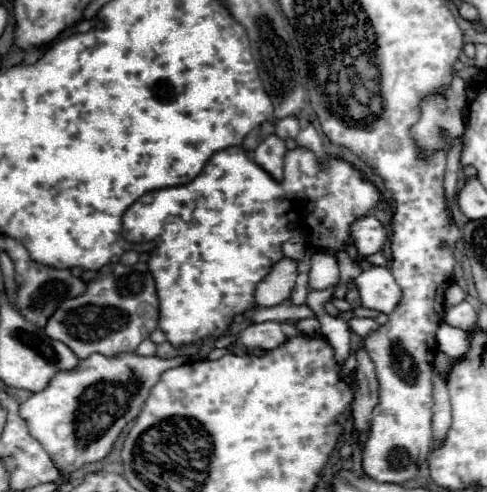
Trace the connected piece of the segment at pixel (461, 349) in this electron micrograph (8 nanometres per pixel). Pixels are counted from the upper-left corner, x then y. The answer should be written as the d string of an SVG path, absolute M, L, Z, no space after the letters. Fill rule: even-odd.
M443 321L437 329L437 343L445 355L461 359L469 351L469 333Z

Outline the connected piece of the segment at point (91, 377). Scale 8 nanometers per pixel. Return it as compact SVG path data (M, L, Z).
M137 353L101 355L81 359L73 371L55 375L45 391L33 393L21 403L21 415L29 425L31 435L43 445L55 467L63 475L71 475L87 463L105 459L123 427L137 419L151 389L157 385L163 371L185 363L187 357L173 359L143 357Z

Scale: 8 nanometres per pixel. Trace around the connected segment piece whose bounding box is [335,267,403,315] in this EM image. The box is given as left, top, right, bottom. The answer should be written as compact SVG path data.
M371 267L367 271L363 271L355 281L339 287L335 291L335 297L343 299L349 291L349 287L353 287L353 283L359 289L361 295L361 305L367 309L375 309L381 313L393 313L395 307L401 303L401 287L397 285L397 281L393 279L389 267Z

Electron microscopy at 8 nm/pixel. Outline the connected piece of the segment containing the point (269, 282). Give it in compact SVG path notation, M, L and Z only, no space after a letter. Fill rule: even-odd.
M285 257L281 263L277 263L255 291L257 307L273 307L285 303L295 283L295 275L297 275L295 261Z

